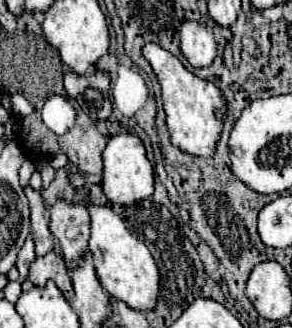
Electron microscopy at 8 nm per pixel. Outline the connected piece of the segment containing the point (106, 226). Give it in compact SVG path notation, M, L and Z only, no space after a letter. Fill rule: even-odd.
M89 206L89 214L91 214L89 250L93 254L95 272L103 290L115 296L117 300L123 300L133 310L155 308L159 294L159 270L147 246L129 234L121 216L117 216L113 210Z

